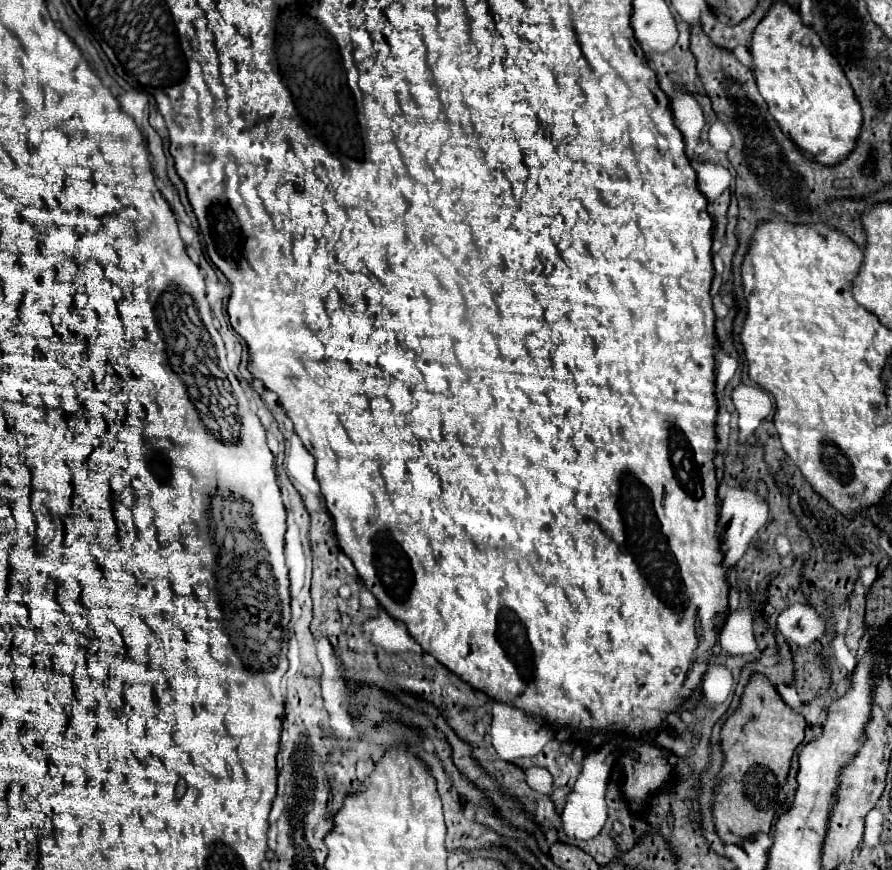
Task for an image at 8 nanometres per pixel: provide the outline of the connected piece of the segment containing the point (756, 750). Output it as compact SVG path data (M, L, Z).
M753 674L745 688L735 718L741 722L725 722L721 748L725 752L725 764L719 772L723 784L717 788L713 804L717 834L725 844L737 844L751 840L755 834L769 834L771 822L781 808L781 788L787 782L791 758L795 748L805 738L805 718L791 710L775 686L761 674Z

